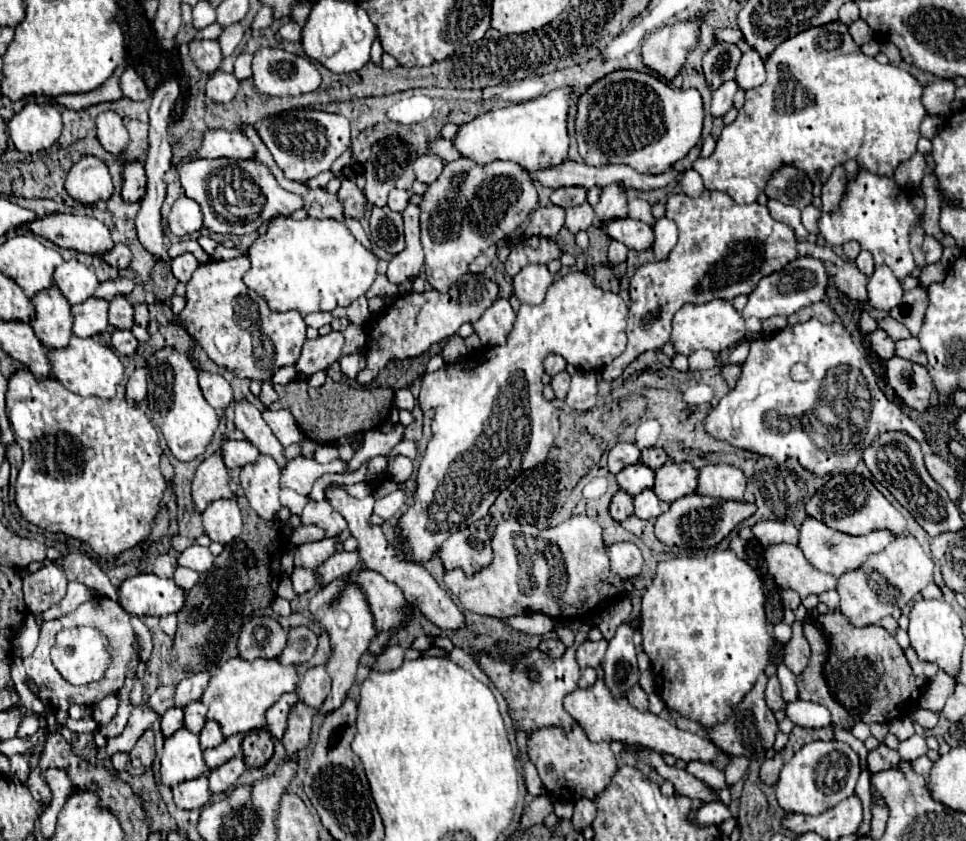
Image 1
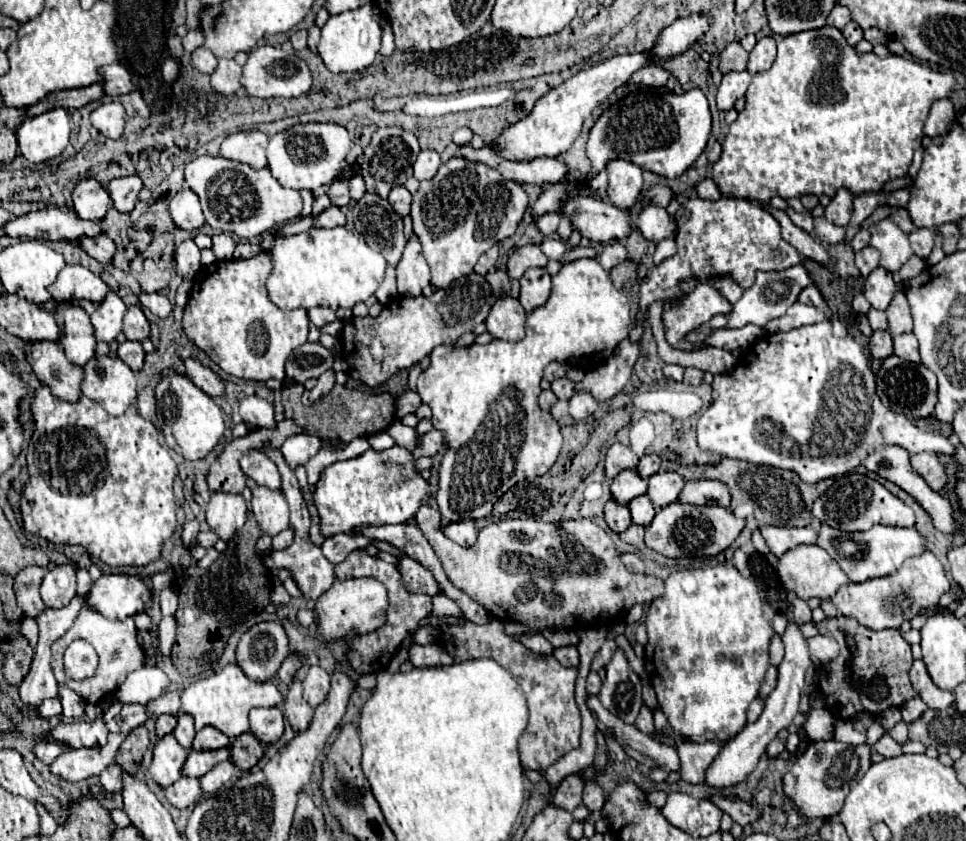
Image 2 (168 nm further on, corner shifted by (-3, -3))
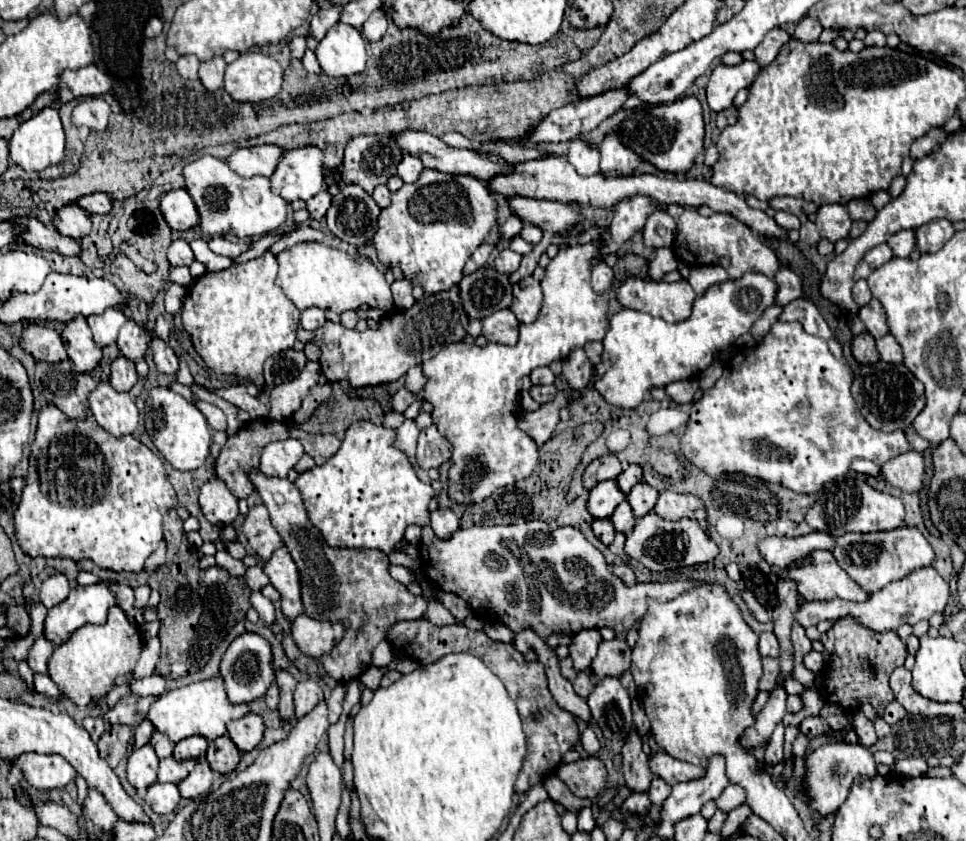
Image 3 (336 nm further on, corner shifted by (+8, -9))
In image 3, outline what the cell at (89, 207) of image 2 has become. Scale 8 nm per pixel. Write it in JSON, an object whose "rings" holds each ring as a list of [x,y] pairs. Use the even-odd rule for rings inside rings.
{"rings":[[[68,204],[60,208],[54,216],[54,226],[62,236],[68,236],[74,240],[84,238],[86,234],[90,234],[90,228],[92,228],[88,214],[80,210],[80,206],[76,204]]]}

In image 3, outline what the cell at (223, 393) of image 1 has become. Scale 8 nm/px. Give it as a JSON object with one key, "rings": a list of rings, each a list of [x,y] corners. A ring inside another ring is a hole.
{"rings":[[[152,338],[150,348],[154,352],[154,362],[156,362],[158,372],[164,372],[164,374],[176,374],[178,372],[178,358],[176,358],[174,350],[164,340]]]}

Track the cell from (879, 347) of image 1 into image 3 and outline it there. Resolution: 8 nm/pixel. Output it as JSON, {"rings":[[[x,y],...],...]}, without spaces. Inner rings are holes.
{"rings":[[[868,332],[858,334],[852,340],[852,356],[856,358],[858,364],[872,364],[872,362],[878,362],[880,360],[880,354],[876,350],[874,338]]]}

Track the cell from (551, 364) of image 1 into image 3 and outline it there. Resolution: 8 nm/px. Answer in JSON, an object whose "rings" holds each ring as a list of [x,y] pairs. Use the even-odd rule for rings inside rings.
{"rings":[[[544,366],[544,368],[532,370],[530,380],[532,380],[532,384],[554,384],[554,374],[548,366]]]}

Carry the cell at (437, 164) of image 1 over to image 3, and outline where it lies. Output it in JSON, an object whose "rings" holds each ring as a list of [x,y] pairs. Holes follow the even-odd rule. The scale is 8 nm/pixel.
{"rings":[[[404,154],[402,156],[402,162],[398,164],[398,170],[396,174],[404,180],[404,182],[416,182],[420,172],[422,172],[422,162],[416,158],[416,156],[410,156],[410,154]]]}

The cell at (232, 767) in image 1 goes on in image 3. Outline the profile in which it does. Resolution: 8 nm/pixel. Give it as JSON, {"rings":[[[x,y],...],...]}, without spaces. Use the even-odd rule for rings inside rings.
{"rings":[[[198,760],[196,768],[178,784],[178,790],[180,790],[182,798],[198,798],[210,790],[212,780],[214,780],[214,772],[208,766],[208,762]]]}

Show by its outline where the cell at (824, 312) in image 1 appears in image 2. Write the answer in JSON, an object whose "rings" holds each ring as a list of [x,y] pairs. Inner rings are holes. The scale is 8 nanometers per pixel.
{"rings":[[[811,286],[811,288],[805,288],[805,290],[799,294],[799,302],[811,304],[811,306],[821,306],[825,300],[823,300],[823,296],[819,294],[819,290],[817,290],[815,286]]]}

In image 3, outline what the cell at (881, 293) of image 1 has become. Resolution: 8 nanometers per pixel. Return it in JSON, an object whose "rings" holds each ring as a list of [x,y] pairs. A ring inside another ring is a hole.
{"rings":[[[858,280],[858,282],[854,284],[852,296],[854,296],[854,302],[856,302],[858,306],[866,306],[866,304],[872,300],[872,294],[870,294],[870,290],[868,290],[866,280]]]}

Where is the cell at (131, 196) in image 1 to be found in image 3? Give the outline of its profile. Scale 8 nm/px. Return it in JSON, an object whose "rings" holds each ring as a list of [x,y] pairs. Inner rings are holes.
{"rings":[[[96,192],[96,194],[78,198],[76,204],[80,208],[84,208],[88,214],[106,214],[112,206],[112,198],[108,198],[108,194],[104,194],[104,192]]]}

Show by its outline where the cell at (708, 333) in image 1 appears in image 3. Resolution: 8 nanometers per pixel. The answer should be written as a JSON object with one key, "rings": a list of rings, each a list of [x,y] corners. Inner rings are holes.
{"rings":[[[630,276],[616,288],[616,298],[624,308],[648,312],[664,318],[666,322],[680,322],[688,318],[692,302],[698,298],[698,294],[692,290],[688,280],[656,282]]]}

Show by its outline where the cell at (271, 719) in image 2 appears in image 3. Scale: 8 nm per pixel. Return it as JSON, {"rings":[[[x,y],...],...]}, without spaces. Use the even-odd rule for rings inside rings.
{"rings":[[[246,714],[226,724],[228,736],[240,752],[252,752],[264,734],[264,720],[258,714]]]}

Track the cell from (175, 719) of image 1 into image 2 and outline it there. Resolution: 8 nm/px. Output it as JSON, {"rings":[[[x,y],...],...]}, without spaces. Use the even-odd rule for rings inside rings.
{"rings":[[[169,714],[159,716],[157,718],[157,738],[163,738],[163,736],[171,734],[175,730],[175,724],[177,724],[175,716],[169,716]]]}

